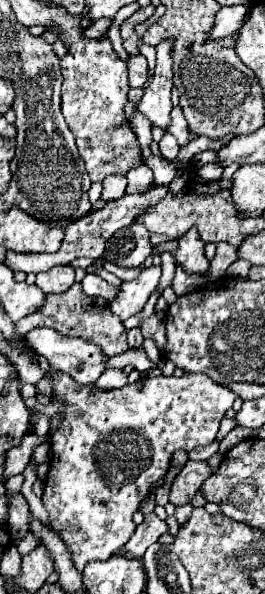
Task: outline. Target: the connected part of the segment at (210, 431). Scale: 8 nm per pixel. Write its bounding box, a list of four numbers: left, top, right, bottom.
[42,371,238,573]

